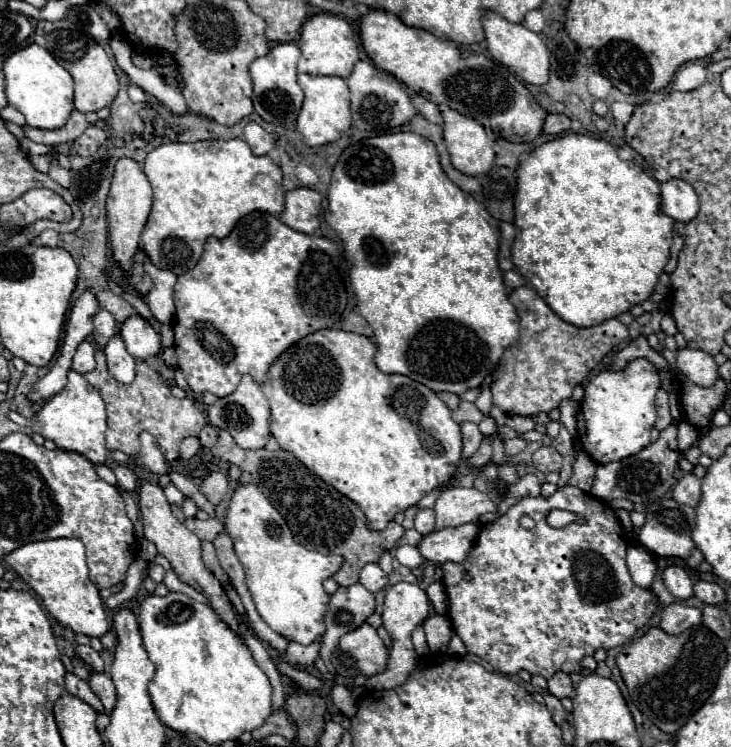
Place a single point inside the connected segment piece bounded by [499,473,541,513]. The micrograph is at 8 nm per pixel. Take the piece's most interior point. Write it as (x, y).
(529, 484)

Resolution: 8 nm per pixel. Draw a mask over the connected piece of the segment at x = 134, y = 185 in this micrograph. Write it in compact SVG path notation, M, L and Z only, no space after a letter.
M119 159L119 163L115 165L113 183L111 183L109 197L107 197L107 221L109 221L109 241L113 249L113 261L127 275L131 273L133 257L139 249L139 237L143 233L143 227L151 211L151 199L153 199L151 185L141 165L131 159Z

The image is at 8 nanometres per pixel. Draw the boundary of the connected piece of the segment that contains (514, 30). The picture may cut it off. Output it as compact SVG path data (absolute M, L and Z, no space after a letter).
M487 11L483 15L483 29L485 29L487 49L493 55L493 59L503 63L511 71L515 71L525 83L531 83L531 85L547 83L547 79L549 79L549 53L547 53L545 41L537 33L529 31L521 23L511 23L493 11Z

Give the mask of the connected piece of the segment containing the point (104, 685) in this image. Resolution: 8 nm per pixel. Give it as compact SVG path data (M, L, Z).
M93 673L93 677L89 679L89 685L93 693L99 697L99 701L103 703L105 711L109 713L115 707L115 685L111 677L107 673Z

